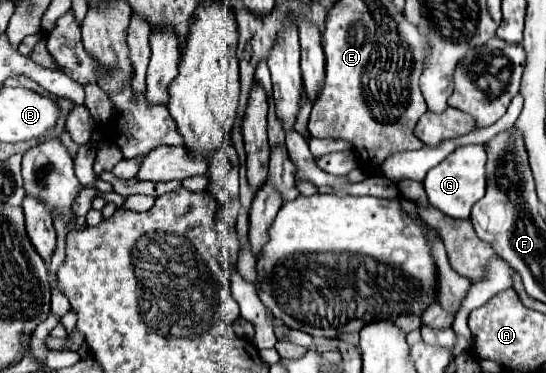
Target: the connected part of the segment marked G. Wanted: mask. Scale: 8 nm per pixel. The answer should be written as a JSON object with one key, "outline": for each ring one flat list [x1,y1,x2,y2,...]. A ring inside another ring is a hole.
{"outline":[[482,144,458,146,446,160,428,170,424,180,424,190,434,208,452,218,470,218,474,202,478,202,486,192,486,150]]}

